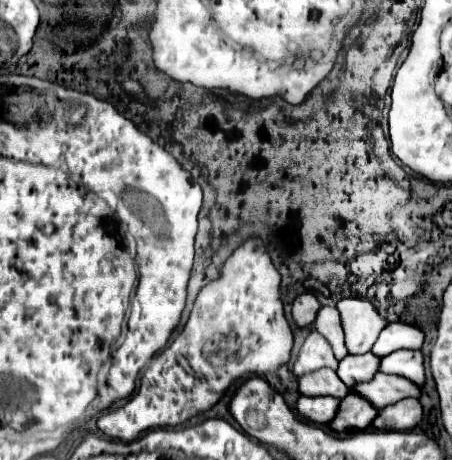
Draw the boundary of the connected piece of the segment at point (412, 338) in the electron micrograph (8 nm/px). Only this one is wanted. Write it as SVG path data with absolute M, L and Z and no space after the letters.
M388 323L376 345L372 347L372 353L376 353L378 357L390 355L398 349L420 349L424 345L424 331L416 325L408 325L408 323Z

